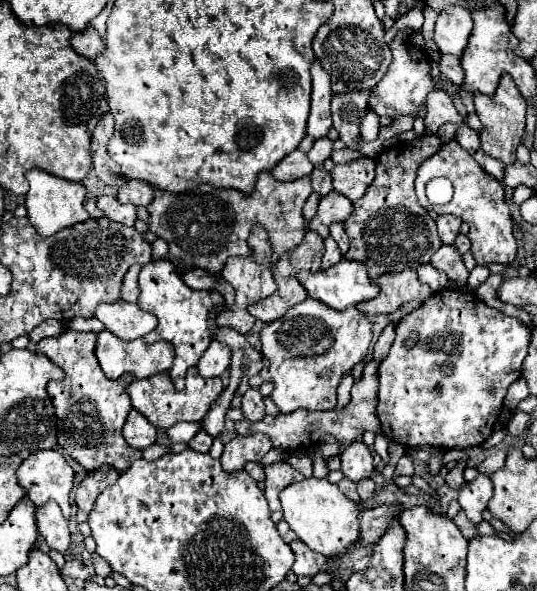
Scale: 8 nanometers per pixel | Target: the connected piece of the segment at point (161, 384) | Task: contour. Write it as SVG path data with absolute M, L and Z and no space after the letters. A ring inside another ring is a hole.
M191 366L187 370L187 378L185 378L185 388L183 390L175 390L171 378L167 372L159 372L155 376L143 378L143 380L133 380L127 386L127 394L131 396L131 404L137 412L141 412L155 428L171 428L179 422L193 422L193 420L201 420L209 410L211 404L217 400L217 396L223 392L223 384L217 376L213 378L203 378L195 366Z

